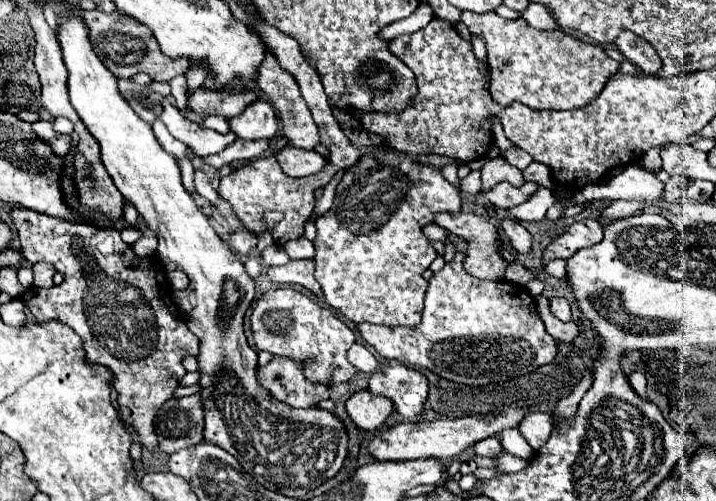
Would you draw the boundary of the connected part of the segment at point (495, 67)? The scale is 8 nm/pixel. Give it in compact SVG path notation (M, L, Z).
M462 12L460 20L468 26L470 34L482 34L486 40L488 62L492 66L490 92L492 92L492 98L496 98L496 102L500 102L502 106L508 106L516 100L516 102L522 102L536 110L580 108L584 104L588 104L590 100L594 100L600 94L606 80L612 74L616 74L620 68L620 64L616 60L608 58L600 46L582 42L564 30L536 30L536 28L528 26L528 22L522 18L504 20L496 12L482 12L482 14Z

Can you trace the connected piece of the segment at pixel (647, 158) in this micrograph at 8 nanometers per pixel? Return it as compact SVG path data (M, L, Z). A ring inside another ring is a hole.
M652 147L646 151L641 160L642 166L645 166L645 168L651 172L659 172L662 169L660 150L660 147Z

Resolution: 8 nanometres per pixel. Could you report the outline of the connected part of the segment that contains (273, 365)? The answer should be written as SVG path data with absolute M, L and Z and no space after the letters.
M274 356L268 364L258 368L258 380L276 396L276 400L292 408L318 406L330 398L330 386L312 382L304 376L304 362L286 356Z

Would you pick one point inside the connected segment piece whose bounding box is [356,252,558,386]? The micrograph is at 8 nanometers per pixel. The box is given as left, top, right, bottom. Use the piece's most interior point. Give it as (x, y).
(460, 337)

